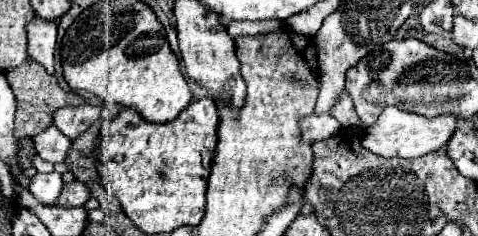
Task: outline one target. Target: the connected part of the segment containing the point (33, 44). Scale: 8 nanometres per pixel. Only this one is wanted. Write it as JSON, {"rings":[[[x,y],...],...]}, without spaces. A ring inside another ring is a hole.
{"rings":[[[35,17],[27,25],[27,53],[31,59],[41,63],[47,73],[53,73],[53,51],[55,51],[55,37],[57,37],[57,23],[45,21],[43,17]]]}

